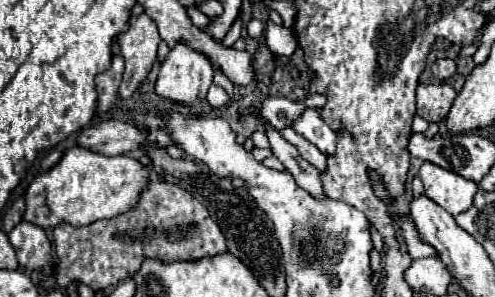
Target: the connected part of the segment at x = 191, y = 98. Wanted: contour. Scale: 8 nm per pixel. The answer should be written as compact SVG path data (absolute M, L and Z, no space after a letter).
M179 40L171 48L167 58L161 62L161 72L159 72L159 78L155 84L155 92L169 98L169 100L181 102L181 104L197 104L207 96L207 90L211 84L213 84L211 60L203 52L187 46L183 40Z

